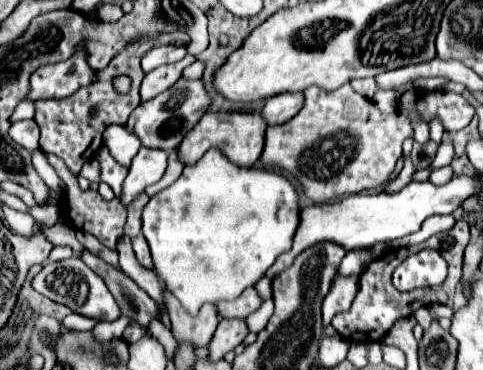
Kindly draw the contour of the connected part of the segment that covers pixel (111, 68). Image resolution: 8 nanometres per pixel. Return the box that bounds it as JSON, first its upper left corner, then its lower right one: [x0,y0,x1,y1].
[36,45,142,175]

